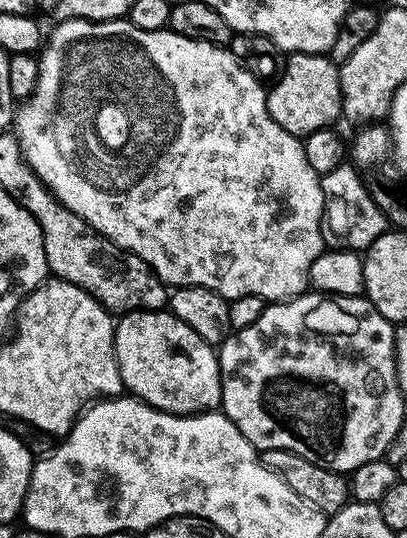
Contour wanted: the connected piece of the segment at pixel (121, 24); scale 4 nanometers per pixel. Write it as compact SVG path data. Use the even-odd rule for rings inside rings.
M126 18L100 20L97 22L92 20L62 20L55 23L53 27L54 29L48 32L48 39L45 41L44 49L38 56L38 82L36 90L16 112L16 135L18 137L18 145L22 148L23 159L25 163L30 165L32 171L45 182L47 190L61 204L68 206L68 210L72 210L72 214L84 218L84 222L88 226L95 228L99 234L111 240L115 246L140 257L161 278L163 284L167 286L177 286L179 288L183 288L184 286L204 286L229 301L236 298L244 298L245 296L259 296L261 300L277 302L279 300L292 300L296 296L303 295L310 283L310 267L312 266L312 262L324 251L324 221L322 212L326 209L326 196L322 192L320 173L312 170L312 166L308 166L308 158L304 154L302 140L297 136L288 134L288 130L284 130L268 114L268 106L266 105L267 89L264 87L263 81L256 79L252 74L248 74L248 70L244 70L244 66L238 64L237 58L232 55L229 47L221 44L200 42L192 38L184 38L180 34L169 30L140 30L140 26L132 26L129 19Z

